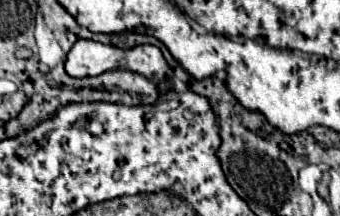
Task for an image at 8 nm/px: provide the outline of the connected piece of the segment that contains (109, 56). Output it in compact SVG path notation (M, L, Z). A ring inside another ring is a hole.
M77 40L75 46L67 54L65 70L73 78L85 78L85 76L99 76L105 70L135 70L137 74L145 76L157 85L160 85L168 75L169 67L157 46L151 44L141 44L133 48L117 48L111 44L101 44L93 40Z

